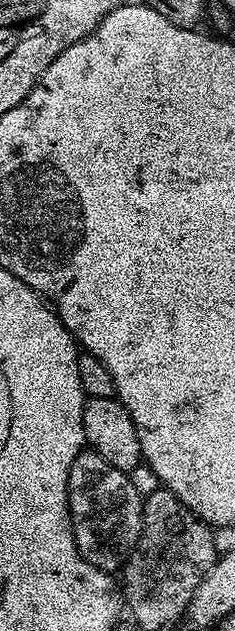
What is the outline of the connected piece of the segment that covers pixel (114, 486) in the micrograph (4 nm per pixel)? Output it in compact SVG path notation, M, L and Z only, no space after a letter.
M83 449L76 461L72 461L66 482L70 522L79 553L84 561L96 565L96 569L107 573L121 572L138 543L144 495L138 492L137 486L139 484L127 472L116 469L116 465L108 465L108 461L95 451Z

